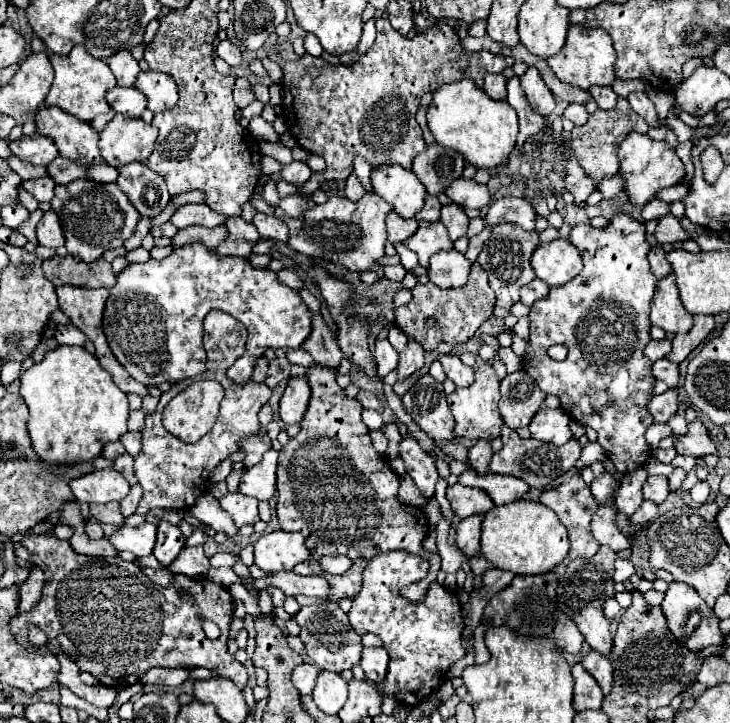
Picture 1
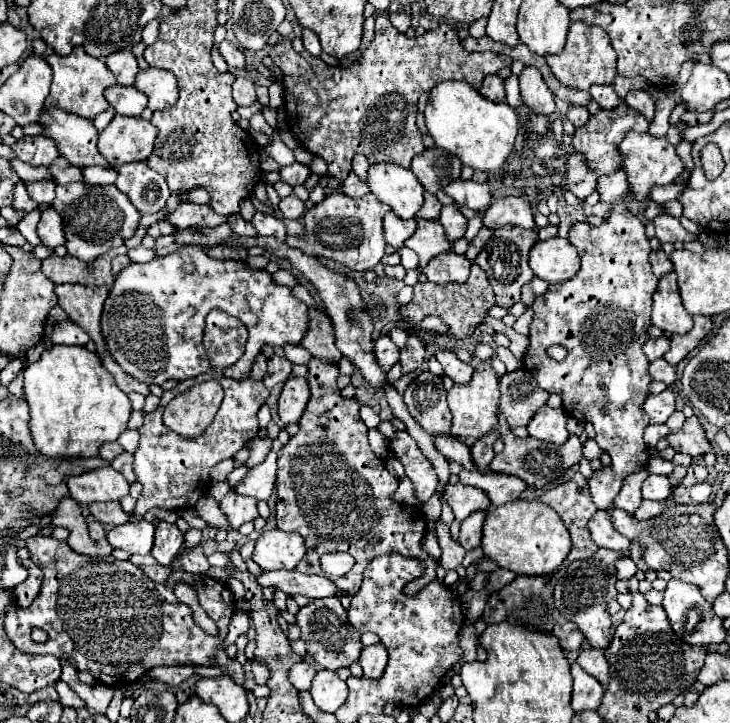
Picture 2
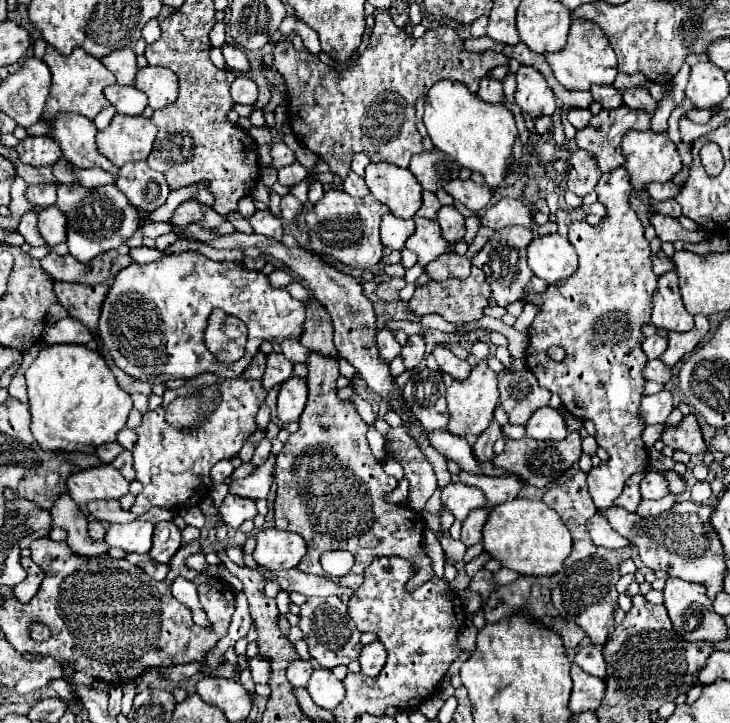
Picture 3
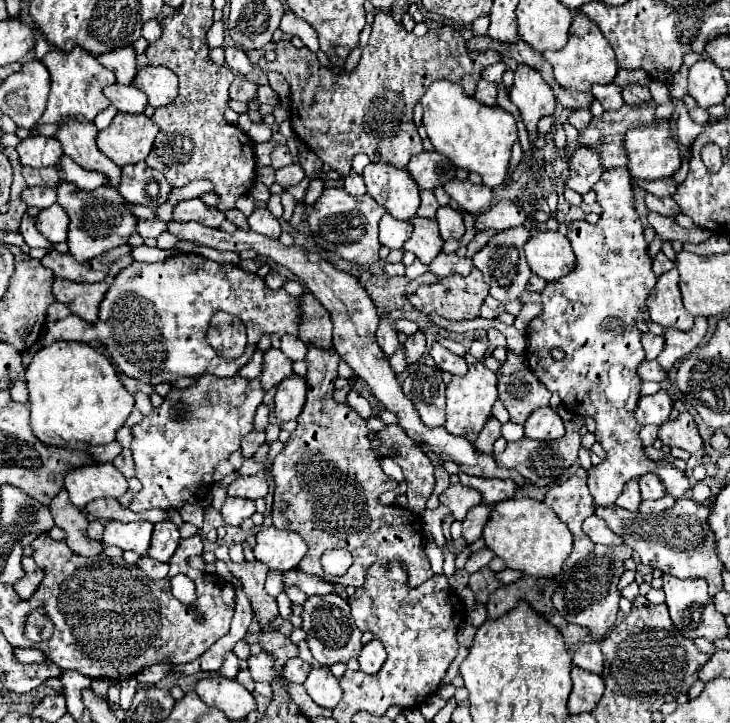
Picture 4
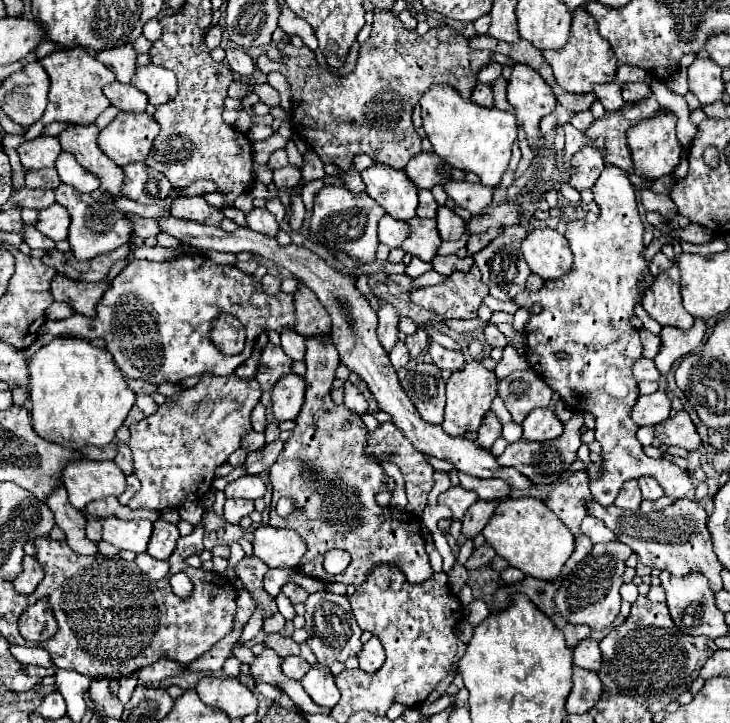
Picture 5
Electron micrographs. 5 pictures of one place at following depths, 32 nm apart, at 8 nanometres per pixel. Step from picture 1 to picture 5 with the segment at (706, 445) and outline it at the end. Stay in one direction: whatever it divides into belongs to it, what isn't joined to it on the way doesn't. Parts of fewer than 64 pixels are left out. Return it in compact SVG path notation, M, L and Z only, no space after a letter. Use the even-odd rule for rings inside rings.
M686 410L678 412L674 418L656 426L656 438L660 438L666 446L680 446L688 452L698 450L702 440L696 432L696 426Z

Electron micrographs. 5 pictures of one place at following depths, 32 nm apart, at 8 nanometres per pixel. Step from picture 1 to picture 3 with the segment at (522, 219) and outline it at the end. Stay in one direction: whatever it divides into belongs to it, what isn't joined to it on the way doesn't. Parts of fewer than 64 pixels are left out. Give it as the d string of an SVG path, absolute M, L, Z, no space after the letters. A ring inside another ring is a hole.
M502 198L494 206L490 206L486 212L482 212L482 226L488 226L492 230L500 230L506 226L524 226L532 228L532 212L530 208L518 200L518 198Z

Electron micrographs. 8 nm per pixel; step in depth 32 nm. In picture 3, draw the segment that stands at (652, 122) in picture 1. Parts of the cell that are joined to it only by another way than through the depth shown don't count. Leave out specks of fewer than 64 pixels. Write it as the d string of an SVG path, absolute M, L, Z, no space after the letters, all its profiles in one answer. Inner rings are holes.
M628 88L624 92L624 104L636 110L644 110L646 114L654 114L656 110L656 100L650 96L650 92L646 88Z

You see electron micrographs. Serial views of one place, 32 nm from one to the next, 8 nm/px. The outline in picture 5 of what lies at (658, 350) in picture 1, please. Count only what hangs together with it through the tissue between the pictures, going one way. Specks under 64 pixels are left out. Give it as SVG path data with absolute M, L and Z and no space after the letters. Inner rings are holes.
M640 330L640 338L642 338L642 346L644 346L644 358L654 358L660 350L660 336L648 332L648 330Z

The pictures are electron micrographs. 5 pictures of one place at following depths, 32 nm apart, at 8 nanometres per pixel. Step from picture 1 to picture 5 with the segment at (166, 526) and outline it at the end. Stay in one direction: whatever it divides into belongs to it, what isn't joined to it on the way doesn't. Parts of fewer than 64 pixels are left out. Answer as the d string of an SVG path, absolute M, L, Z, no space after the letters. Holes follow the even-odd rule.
M164 520L154 522L154 532L152 532L152 538L148 544L148 554L156 560L168 560L176 548L178 538L180 538L180 534L178 534L176 524L170 524Z

